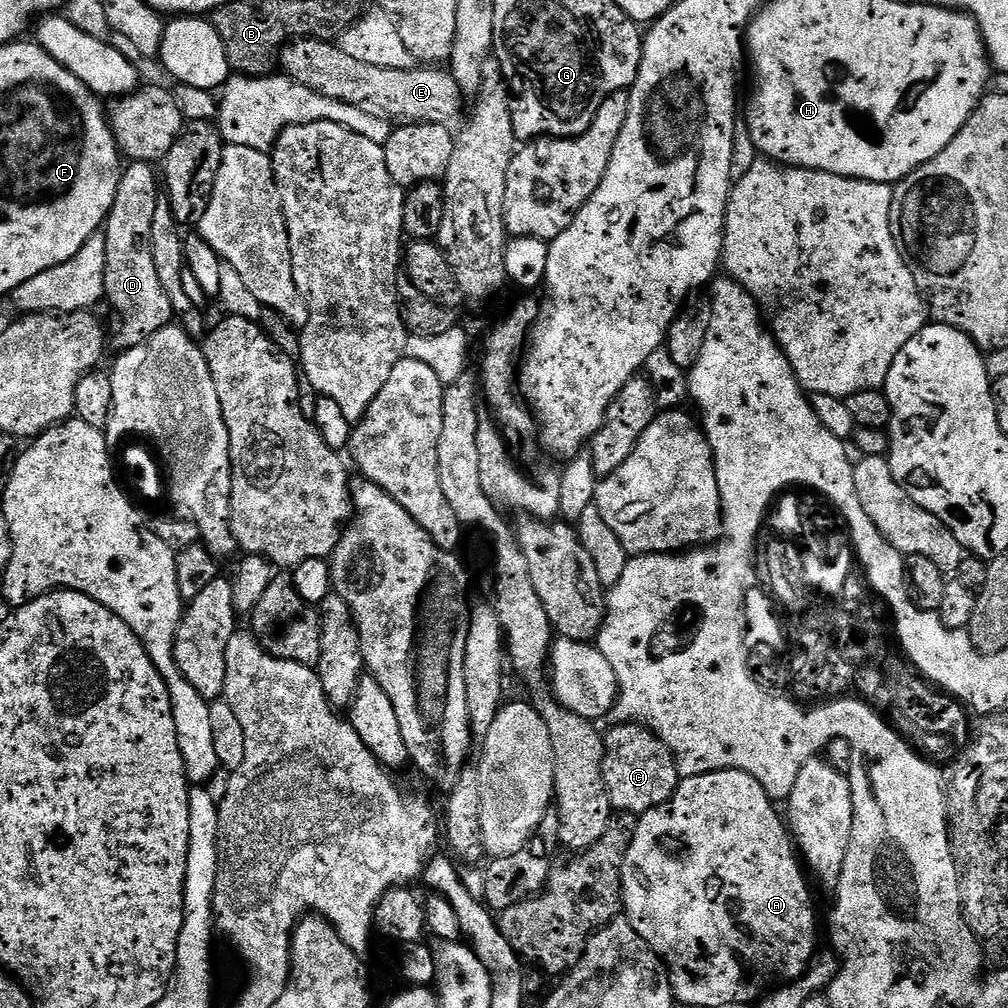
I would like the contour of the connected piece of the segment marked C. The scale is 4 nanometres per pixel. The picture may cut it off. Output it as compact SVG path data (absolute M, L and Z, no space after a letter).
M613 724L603 733L603 744L604 744L604 757L602 758L602 774L604 775L604 793L608 795L610 802L612 803L613 809L617 813L621 812L631 812L633 814L639 814L650 810L654 806L662 806L669 798L676 792L676 787L679 786L681 782L681 774L676 765L676 758L672 755L671 750L666 747L662 741L659 740L648 728L643 728L641 724Z

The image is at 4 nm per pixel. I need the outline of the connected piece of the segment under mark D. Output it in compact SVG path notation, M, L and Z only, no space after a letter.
M146 162L129 163L120 173L118 190L102 229L104 300L120 319L116 333L110 336L111 347L113 344L116 350L138 346L158 330L169 327L174 320L172 304L162 290L162 282L158 282L158 270L150 247L150 225L154 223L154 210L161 196L157 169Z

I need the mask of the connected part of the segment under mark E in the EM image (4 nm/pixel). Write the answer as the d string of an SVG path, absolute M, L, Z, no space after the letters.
M298 36L295 38L289 38L285 44L280 45L278 49L278 68L283 75L287 76L294 83L298 84L301 89L307 90L309 93L316 93L319 96L325 96L330 99L337 99L340 103L348 103L350 106L357 107L358 110L362 110L365 114L370 114L371 117L381 119L382 122L389 126L403 126L406 124L442 124L445 126L451 125L452 119L460 112L460 99L462 99L462 93L460 87L456 85L452 78L451 71L441 69L436 66L413 66L410 68L387 68L386 66L370 66L367 62L358 62L358 58L352 57L350 54L346 54L346 50L342 50L339 43L329 42L327 40L316 40L313 36Z

